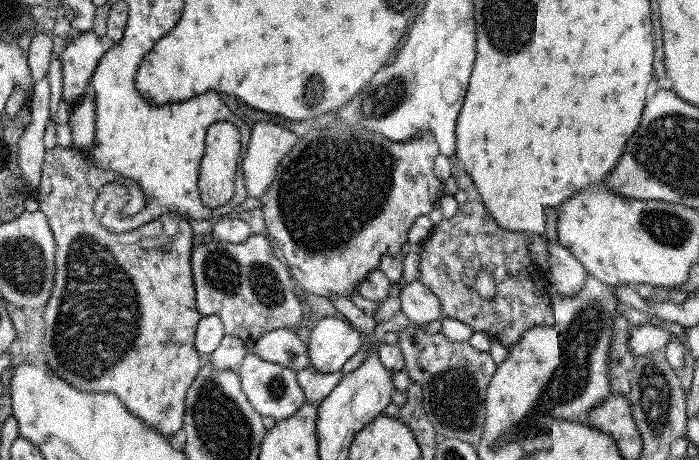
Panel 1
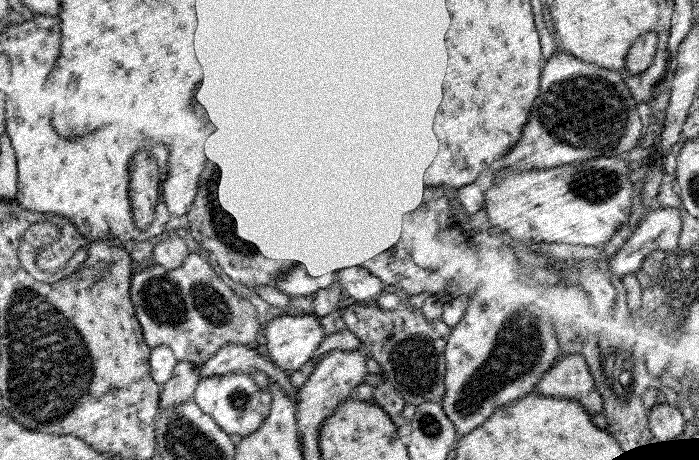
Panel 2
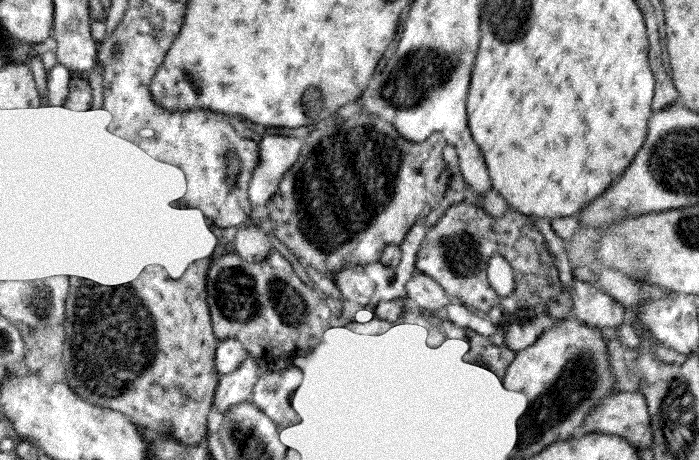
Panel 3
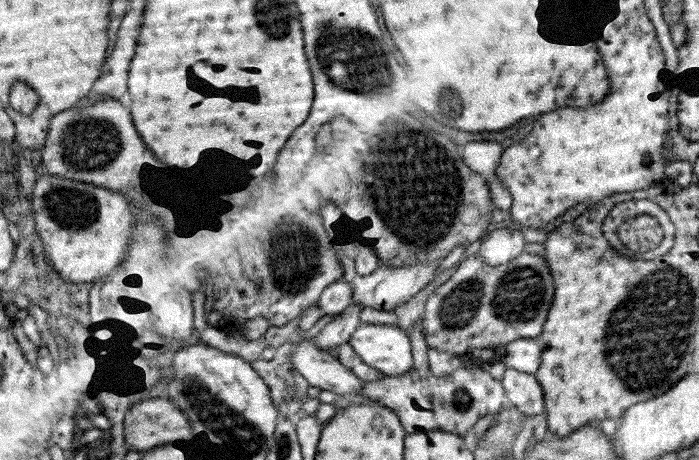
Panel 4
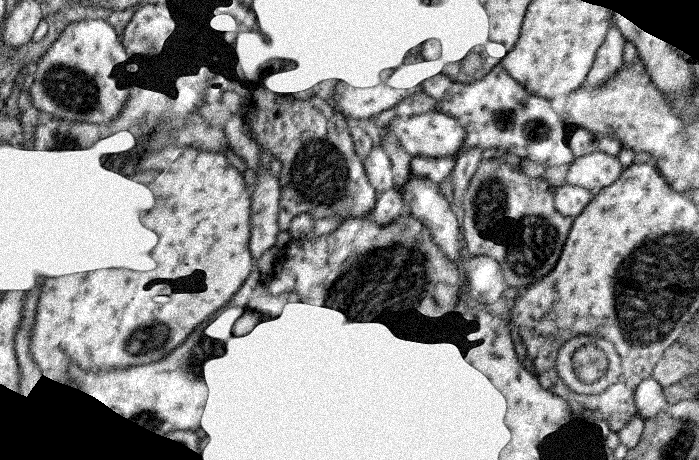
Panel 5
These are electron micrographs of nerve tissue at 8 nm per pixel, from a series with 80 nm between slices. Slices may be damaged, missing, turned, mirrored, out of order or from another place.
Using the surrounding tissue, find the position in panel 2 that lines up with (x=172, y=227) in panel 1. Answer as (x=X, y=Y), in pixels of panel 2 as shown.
(x=103, y=262)

